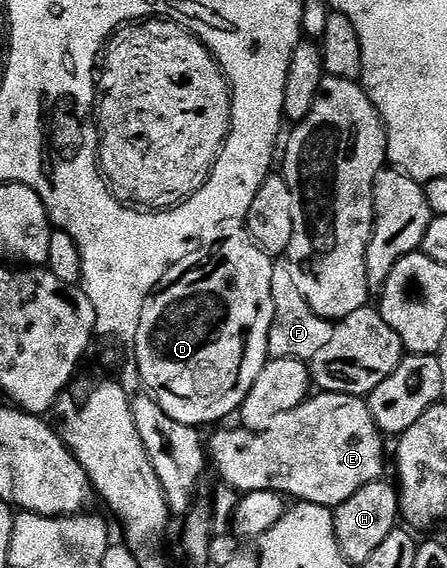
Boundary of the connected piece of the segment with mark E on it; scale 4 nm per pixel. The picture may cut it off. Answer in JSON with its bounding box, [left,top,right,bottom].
[209,392,385,507]

